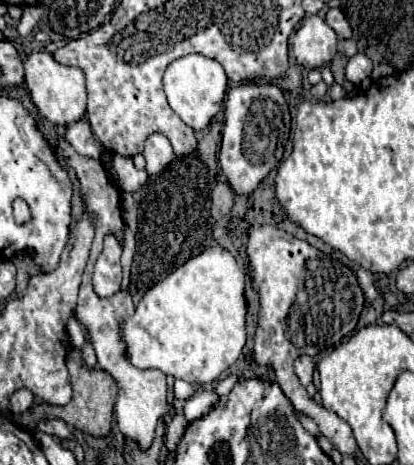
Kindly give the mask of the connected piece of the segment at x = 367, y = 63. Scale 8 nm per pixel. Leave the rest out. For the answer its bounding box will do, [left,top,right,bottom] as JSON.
[346,53,372,85]

